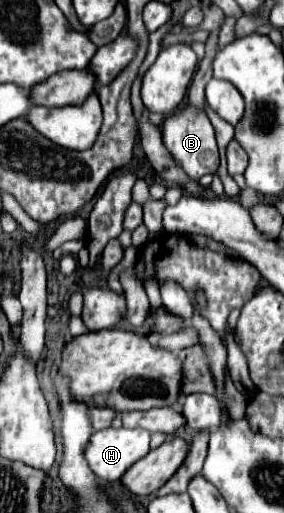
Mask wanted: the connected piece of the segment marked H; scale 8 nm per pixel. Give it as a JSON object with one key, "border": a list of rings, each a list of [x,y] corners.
{"border":[[[136,427],[136,429],[104,429],[104,431],[96,431],[92,435],[92,443],[88,443],[88,465],[92,467],[92,471],[96,473],[98,479],[102,481],[120,481],[122,475],[144,455],[148,455],[150,451],[150,431]]]}

